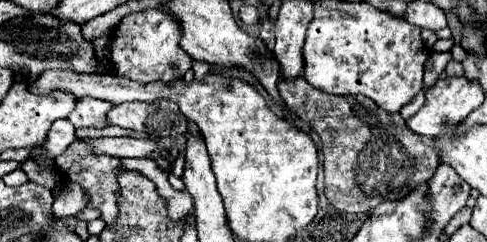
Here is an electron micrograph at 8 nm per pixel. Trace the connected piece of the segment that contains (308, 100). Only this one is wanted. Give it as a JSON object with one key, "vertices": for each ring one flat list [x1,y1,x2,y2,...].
{"vertices":[[303,76,279,80,279,92,293,110,321,140,325,156,325,196,341,212,369,212,381,202,397,202,417,186,431,180,439,156,431,150,431,138,407,128,401,114,389,114,367,96,335,96,313,88]]}

